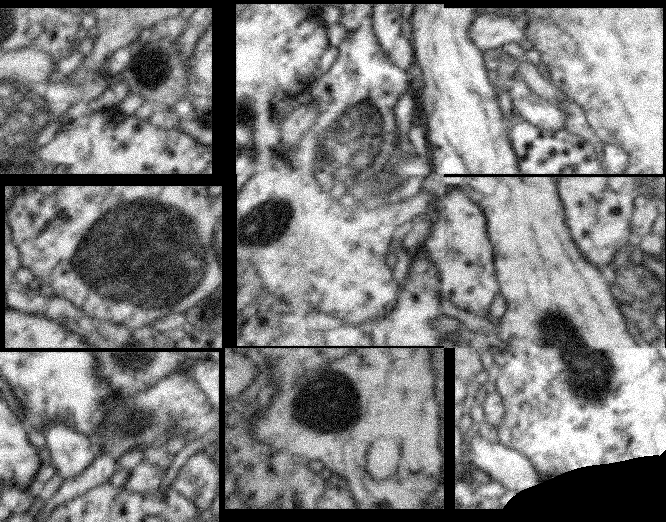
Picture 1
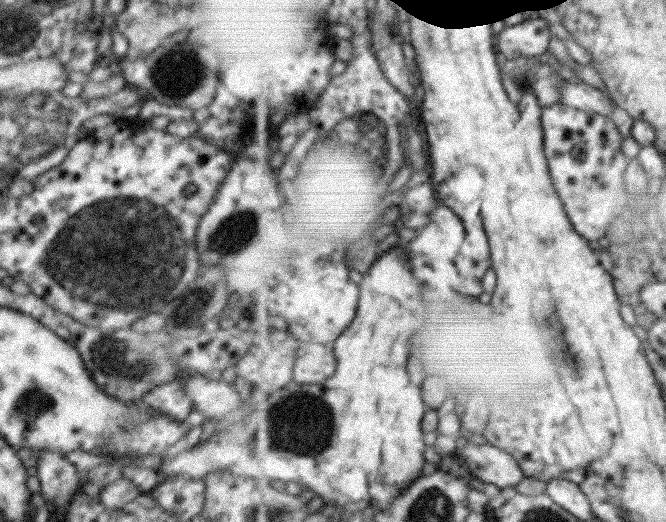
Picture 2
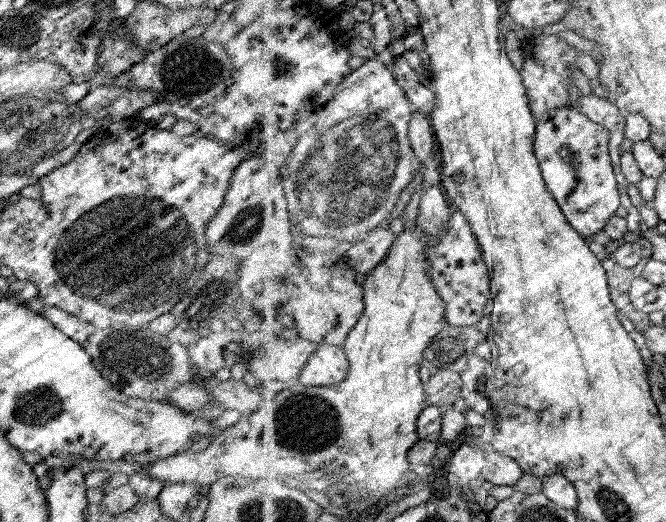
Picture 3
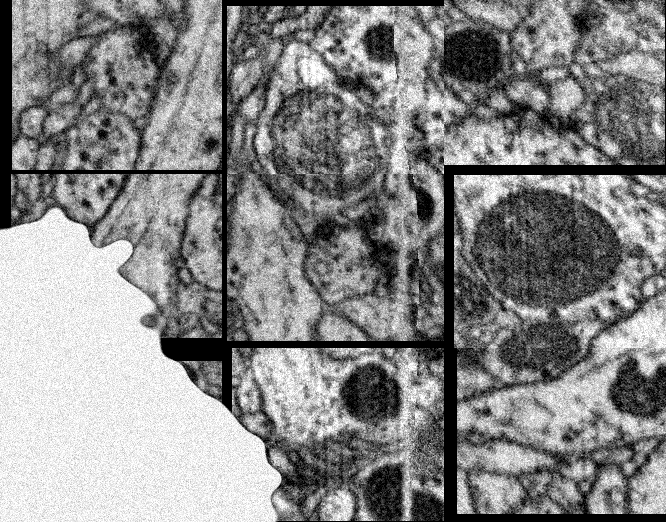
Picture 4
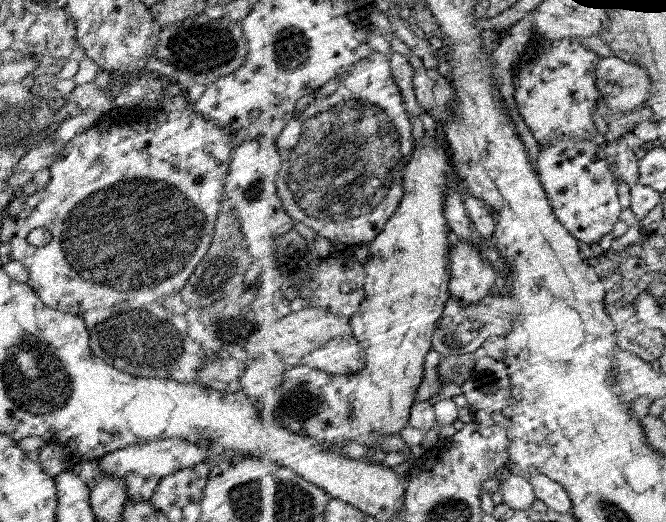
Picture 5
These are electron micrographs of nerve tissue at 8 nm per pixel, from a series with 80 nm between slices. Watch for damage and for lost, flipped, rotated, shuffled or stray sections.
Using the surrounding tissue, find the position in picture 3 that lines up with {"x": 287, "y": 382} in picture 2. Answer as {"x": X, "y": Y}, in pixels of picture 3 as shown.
{"x": 294, "y": 382}

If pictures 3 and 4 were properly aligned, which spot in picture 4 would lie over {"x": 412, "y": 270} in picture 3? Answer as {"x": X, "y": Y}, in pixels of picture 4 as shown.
{"x": 258, "y": 234}

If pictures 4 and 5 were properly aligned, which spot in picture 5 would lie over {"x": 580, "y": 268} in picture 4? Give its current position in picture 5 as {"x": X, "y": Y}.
{"x": 94, "y": 255}

